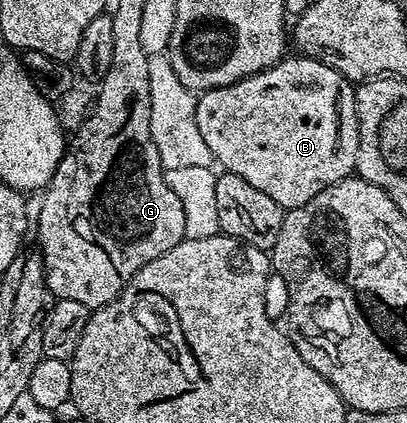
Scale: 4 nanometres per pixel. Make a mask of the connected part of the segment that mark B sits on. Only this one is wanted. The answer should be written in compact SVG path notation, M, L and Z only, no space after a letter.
M301 54L292 56L282 59L279 64L265 68L264 71L252 74L240 82L232 82L228 86L220 86L201 93L197 97L195 106L196 126L199 127L204 142L208 144L213 159L218 164L222 163L221 167L225 171L240 174L240 178L244 178L244 182L252 182L252 186L256 186L256 190L264 190L264 194L268 194L268 198L272 198L272 202L276 202L284 210L304 206L312 198L316 198L316 194L320 194L320 190L340 182L345 176L355 175L356 150L358 149L358 119L356 118L356 102L354 101L355 85L345 76L341 76L332 66L325 64L323 60L312 60L309 56Z

